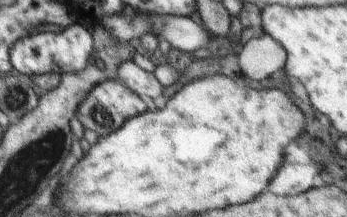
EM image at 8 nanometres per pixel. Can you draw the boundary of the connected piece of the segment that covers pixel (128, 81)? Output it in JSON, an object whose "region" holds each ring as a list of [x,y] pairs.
{"region":[[[132,60],[122,62],[117,69],[118,80],[135,91],[136,94],[147,95],[147,97],[160,97],[163,93],[163,87],[153,73],[143,71]]]}

